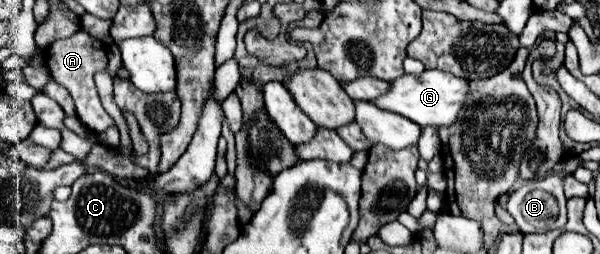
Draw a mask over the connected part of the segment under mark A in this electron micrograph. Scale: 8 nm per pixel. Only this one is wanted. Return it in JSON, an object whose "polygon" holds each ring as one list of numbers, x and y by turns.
{"polygon":[[79,30,75,32,71,38,67,40,55,40,49,48,47,48,47,64,49,64,49,70,53,74,53,78,63,84,73,100,75,100,75,110,77,110,77,118,83,122,85,128,89,128,91,132,105,132,107,128,111,126,117,126,115,120,105,112,105,108,101,106,101,100,99,100,99,94,97,94,97,88,95,88,95,82,93,82,93,76,95,72,109,72,107,70,107,48,103,46,103,42,95,40,93,36,89,36,87,32]]}

